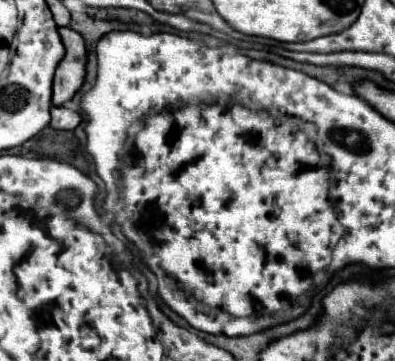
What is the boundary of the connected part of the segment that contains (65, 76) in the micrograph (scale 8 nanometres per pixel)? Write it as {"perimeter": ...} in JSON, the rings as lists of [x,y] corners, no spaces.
{"perimeter":[[[68,27],[58,29],[58,33],[62,37],[66,53],[54,73],[54,87],[52,87],[52,103],[54,105],[62,105],[64,101],[74,97],[74,93],[82,85],[84,63],[86,63],[86,49],[84,49],[82,37]]]}

